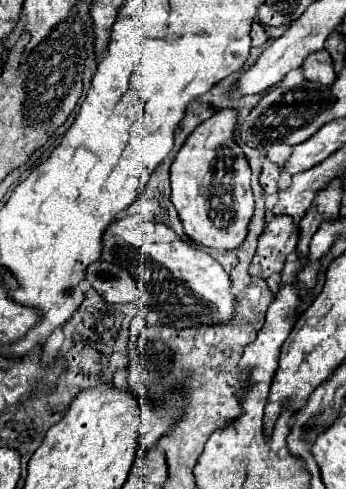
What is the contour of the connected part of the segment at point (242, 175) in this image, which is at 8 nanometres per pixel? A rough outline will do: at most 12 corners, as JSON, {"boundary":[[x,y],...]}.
{"boundary":[[238,112],[202,122],[172,162],[186,236],[242,248],[254,214]]}

